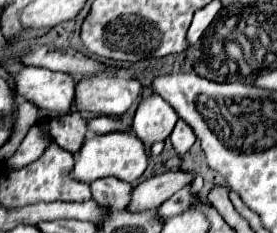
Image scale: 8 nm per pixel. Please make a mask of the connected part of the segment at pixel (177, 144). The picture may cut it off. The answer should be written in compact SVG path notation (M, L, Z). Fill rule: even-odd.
M179 119L169 139L171 139L173 149L175 149L179 155L183 155L183 153L187 153L187 151L191 149L191 145L195 143L195 139L197 139L197 137L195 137L193 129L191 129L185 121L181 121L181 119Z

